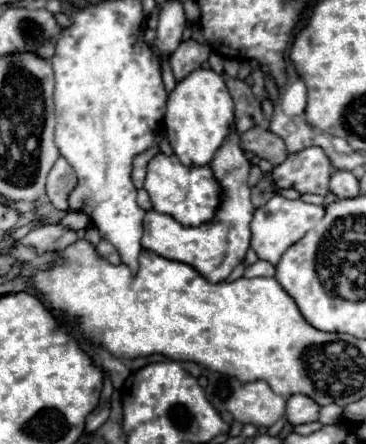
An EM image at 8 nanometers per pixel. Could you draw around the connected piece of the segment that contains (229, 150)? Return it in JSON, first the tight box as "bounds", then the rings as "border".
{"bounds":[143,124,255,284],"border":[[[233,124],[225,142],[221,144],[215,158],[211,160],[211,170],[223,190],[223,204],[217,210],[215,218],[199,228],[183,228],[171,216],[149,210],[145,216],[143,246],[167,260],[175,260],[175,262],[193,266],[211,284],[223,282],[233,272],[233,268],[243,262],[243,258],[249,250],[249,244],[251,244],[249,224],[251,224],[255,206],[249,200],[249,186],[247,186],[249,166],[251,164],[239,146],[239,134]]]}

